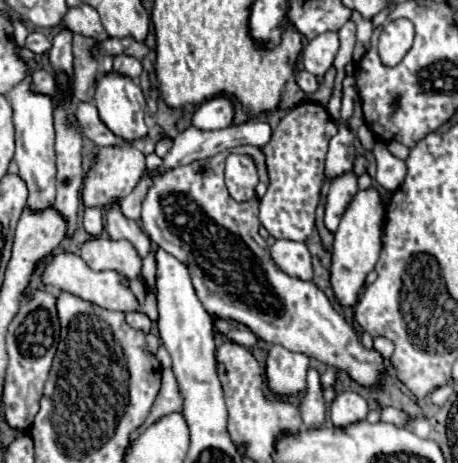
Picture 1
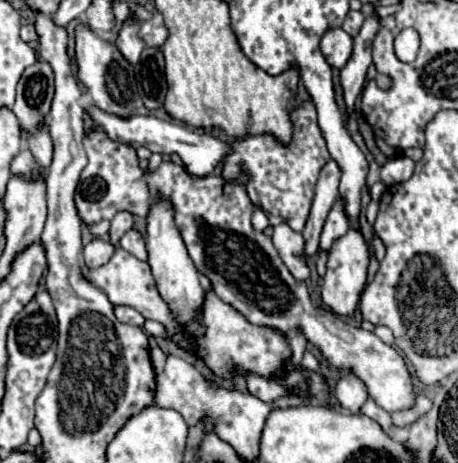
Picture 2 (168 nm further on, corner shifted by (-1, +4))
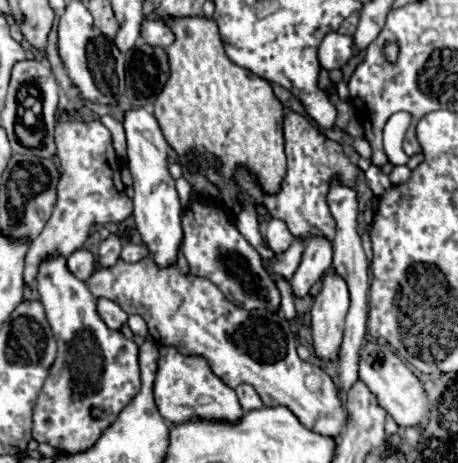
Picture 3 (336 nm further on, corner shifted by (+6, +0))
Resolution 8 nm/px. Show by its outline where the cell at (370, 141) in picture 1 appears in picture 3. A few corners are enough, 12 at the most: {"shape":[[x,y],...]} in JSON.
{"shape":[[392,114],[384,126],[384,152],[394,166],[408,164],[402,150],[410,114]]}

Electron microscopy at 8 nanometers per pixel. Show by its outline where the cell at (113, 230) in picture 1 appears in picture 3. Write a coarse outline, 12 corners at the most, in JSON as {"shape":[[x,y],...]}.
{"shape":[[132,242],[122,246],[124,262],[140,262],[148,248]]}

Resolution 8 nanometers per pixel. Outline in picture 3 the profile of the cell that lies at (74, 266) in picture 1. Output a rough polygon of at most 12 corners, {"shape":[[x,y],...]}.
{"shape":[[118,260],[96,298],[156,344],[338,438],[340,390],[300,360],[284,312],[258,316],[206,278]]}

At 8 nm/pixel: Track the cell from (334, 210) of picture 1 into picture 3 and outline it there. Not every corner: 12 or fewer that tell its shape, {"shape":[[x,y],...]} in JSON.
{"shape":[[310,238],[290,278],[294,298],[304,298],[332,264],[332,244]]}

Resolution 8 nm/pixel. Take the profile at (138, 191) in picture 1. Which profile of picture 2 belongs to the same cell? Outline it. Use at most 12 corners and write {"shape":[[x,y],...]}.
{"shape":[[117,212],[109,230],[111,244],[133,228],[131,212]]}

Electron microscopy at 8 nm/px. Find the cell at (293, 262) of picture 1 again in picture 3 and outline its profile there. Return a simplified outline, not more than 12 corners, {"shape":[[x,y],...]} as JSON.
{"shape":[[278,218],[266,224],[268,246],[288,250],[294,236]]}

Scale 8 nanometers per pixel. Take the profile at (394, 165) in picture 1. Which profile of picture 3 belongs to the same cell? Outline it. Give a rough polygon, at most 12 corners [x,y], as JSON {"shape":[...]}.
{"shape":[[396,166],[390,174],[392,184],[410,180],[412,170],[408,166]]}

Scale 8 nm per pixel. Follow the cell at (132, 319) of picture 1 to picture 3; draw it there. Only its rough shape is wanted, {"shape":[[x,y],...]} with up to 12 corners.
{"shape":[[96,300],[96,310],[110,330],[118,330],[128,314],[112,300]]}

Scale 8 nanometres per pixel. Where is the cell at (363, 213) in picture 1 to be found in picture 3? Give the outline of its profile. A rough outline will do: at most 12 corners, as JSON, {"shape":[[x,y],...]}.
{"shape":[[326,274],[310,310],[314,354],[338,360],[350,294]]}

